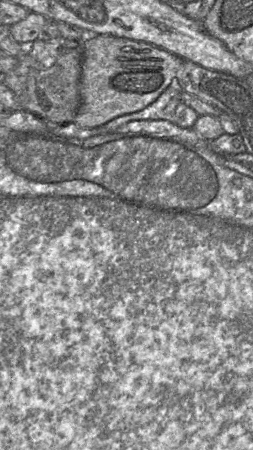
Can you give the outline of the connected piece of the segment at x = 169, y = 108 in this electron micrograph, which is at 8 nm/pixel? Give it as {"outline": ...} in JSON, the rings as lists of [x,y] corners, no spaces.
{"outline":[[[171,84],[153,103],[146,108],[116,117],[106,124],[96,127],[99,135],[113,132],[117,128],[133,121],[162,120],[181,128],[192,128],[199,115],[181,100],[182,90],[177,84]]]}

